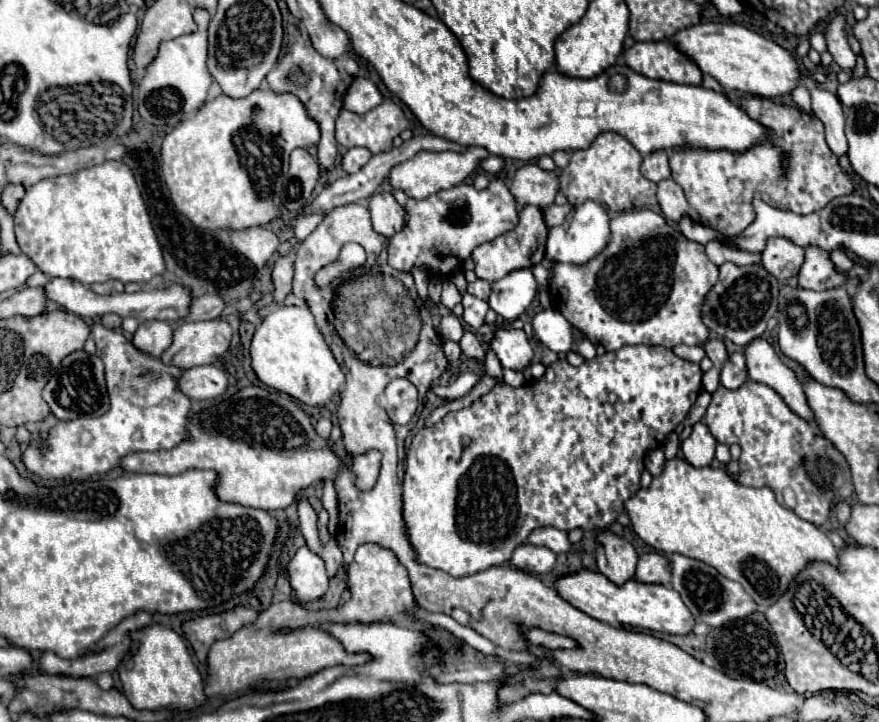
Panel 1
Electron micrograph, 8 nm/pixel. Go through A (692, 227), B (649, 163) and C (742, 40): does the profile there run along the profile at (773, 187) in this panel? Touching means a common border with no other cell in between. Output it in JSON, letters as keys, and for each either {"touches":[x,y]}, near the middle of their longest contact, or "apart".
{"A":{"touches":[708,227]},"B":{"touches":[668,164]},"C":{"touches":[759,96]}}

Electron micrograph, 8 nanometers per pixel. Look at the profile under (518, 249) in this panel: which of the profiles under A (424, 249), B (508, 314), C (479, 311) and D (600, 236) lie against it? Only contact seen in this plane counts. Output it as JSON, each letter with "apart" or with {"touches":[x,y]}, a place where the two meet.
{"A":{"touches":[499,235]},"B":{"touches":[511,271]},"C":"apart","D":{"touches":[545,244]}}

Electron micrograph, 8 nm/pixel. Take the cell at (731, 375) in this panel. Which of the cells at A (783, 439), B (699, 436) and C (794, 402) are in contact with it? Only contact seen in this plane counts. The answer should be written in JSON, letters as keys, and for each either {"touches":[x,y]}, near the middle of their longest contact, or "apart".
{"A":{"touches":[732,389]},"B":"apart","C":{"touches":[746,366]}}

